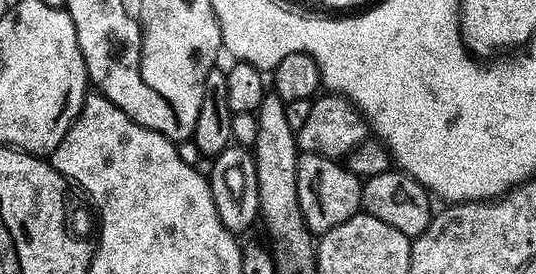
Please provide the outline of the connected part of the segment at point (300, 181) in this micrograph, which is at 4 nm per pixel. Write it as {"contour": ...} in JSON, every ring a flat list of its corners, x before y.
{"contour":[[300,153,295,163,295,183,301,216,307,229,316,235,322,236,326,230,337,228,337,224,345,224,345,220,360,213,361,179,351,174,346,165,340,164,336,159,325,158,320,154]]}

